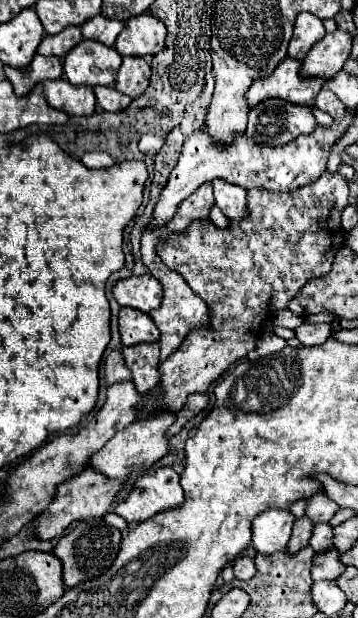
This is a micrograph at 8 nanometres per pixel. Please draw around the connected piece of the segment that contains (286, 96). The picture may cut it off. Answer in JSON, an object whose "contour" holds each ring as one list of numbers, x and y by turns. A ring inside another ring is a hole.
{"contour":[[291,56,283,58,271,76,255,82,249,88,247,92,249,106,255,106,259,104,259,100,265,100,271,96,281,96,283,100,289,100,293,104,313,106,315,96,321,90,321,86,327,82,327,78,301,76,299,70,301,70,301,60]]}

